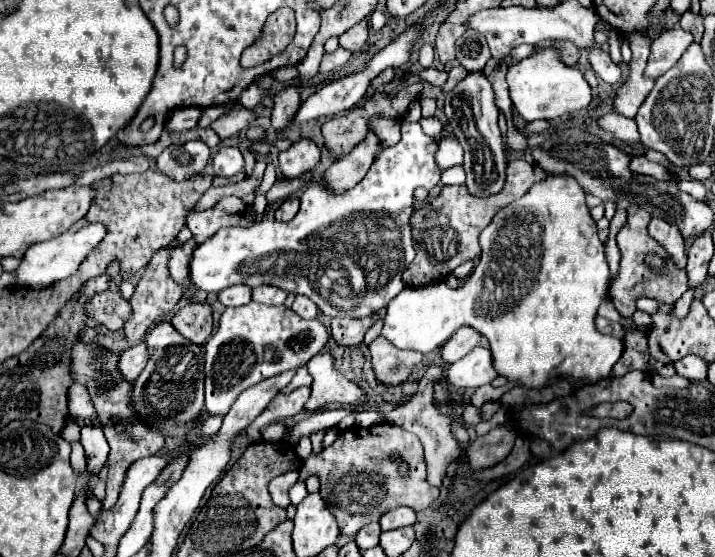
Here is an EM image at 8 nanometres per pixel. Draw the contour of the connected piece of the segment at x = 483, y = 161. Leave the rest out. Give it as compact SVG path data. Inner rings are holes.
M468 73L466 79L458 83L458 91L446 93L446 117L454 133L464 147L464 171L468 191L476 197L488 197L504 187L506 179L506 145L502 143L502 133L498 129L498 107L494 105L494 91L490 81L482 73Z

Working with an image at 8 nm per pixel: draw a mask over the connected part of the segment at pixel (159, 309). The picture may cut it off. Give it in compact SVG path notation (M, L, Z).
M172 241L168 247L156 251L156 255L150 259L150 263L146 265L140 281L138 281L138 287L136 287L136 293L132 297L132 307L134 307L134 315L132 319L124 326L126 339L130 343L138 343L146 337L146 333L152 329L152 325L156 325L164 315L168 315L170 311L174 311L178 307L178 301L182 299L182 289L176 285L176 281L170 277L170 271L168 271L168 261L170 261L170 253L172 249L180 247L180 241Z

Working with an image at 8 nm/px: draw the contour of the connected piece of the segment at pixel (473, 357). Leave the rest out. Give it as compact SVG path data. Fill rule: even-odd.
M476 347L476 351L468 353L468 359L460 359L458 363L450 365L444 377L448 385L460 389L476 389L486 383L492 383L498 377L498 373L492 365L490 349Z

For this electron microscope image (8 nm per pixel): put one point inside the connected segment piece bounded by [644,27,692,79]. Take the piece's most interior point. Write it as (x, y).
(666, 50)

